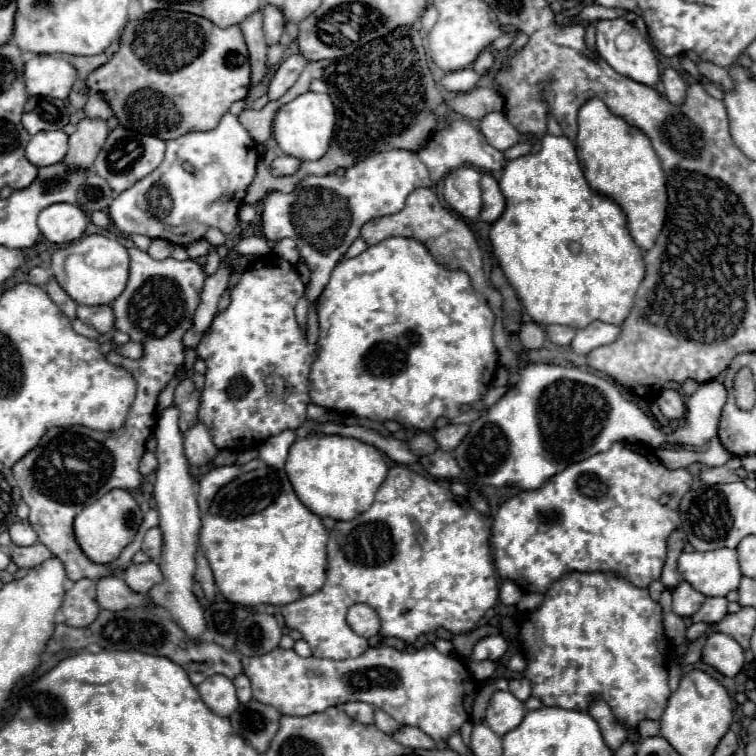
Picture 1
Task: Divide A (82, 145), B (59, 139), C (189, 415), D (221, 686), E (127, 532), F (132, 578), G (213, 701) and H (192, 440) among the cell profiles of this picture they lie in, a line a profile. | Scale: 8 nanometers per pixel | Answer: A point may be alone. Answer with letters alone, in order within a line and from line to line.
A
B
C
D G
E
F
H

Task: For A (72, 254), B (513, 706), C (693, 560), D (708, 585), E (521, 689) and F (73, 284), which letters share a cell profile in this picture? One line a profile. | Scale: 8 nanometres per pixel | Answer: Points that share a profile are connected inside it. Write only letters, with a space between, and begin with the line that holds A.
A F
B
C D
E

